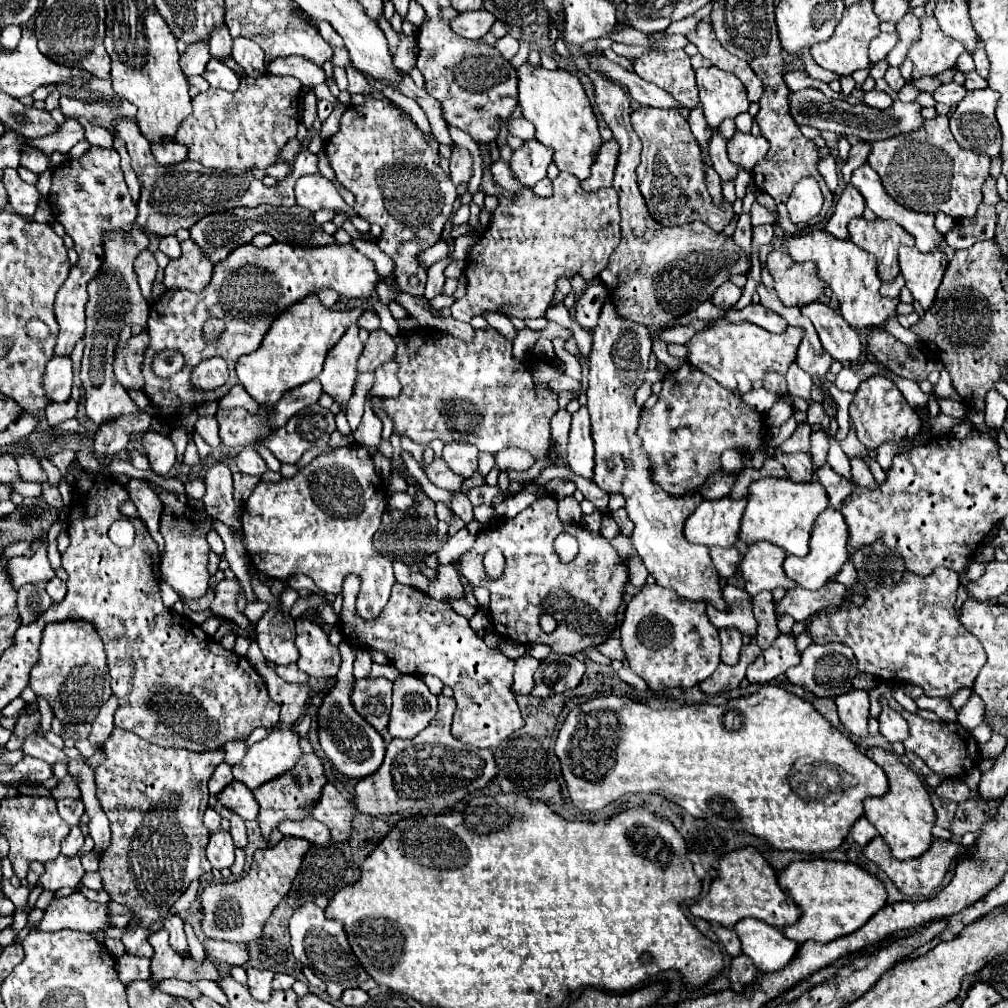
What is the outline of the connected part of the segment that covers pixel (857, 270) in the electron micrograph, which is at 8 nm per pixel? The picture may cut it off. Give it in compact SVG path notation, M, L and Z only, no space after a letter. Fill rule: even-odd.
M823 229L811 231L801 237L793 237L785 243L785 247L793 261L797 263L813 261L817 265L817 277L821 277L821 281L833 291L833 295L839 301L839 311L843 319L853 329L883 327L883 323L889 317L897 317L899 299L889 299L879 293L881 279L877 277L877 265L871 253L861 251L857 245L851 245L849 241L839 241L827 235Z

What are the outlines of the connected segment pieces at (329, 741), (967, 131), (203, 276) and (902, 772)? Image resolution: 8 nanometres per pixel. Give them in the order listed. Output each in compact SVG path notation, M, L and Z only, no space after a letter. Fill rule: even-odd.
M341 641L339 653L343 657L341 669L337 673L337 685L329 691L329 695L323 699L319 711L317 711L317 735L319 735L319 745L325 751L325 757L335 765L335 769L351 779L363 779L379 769L385 757L385 741L383 737L353 709L351 703L351 693L353 693L353 661L357 649Z
M985 87L985 89L977 89L977 91L969 91L965 95L965 99L959 101L957 109L953 111L951 117L951 133L953 139L963 147L963 149L971 149L975 153L983 153L989 157L997 157L999 149L1001 149L1001 131L999 131L999 123L995 119L995 105L997 105L999 93Z
M191 239L181 243L181 251L183 255L179 259L171 259L165 267L163 283L167 289L189 289L199 293L211 281L213 265Z
M875 747L875 749L869 749L867 755L887 773L889 793L885 797L865 799L863 801L865 817L879 831L879 835L885 839L885 843L891 847L891 853L895 859L915 859L921 853L925 853L933 841L931 829L933 829L937 817L935 817L935 809L931 805L929 791L925 789L923 781L917 777L917 773L911 771L907 765L903 765L893 753Z

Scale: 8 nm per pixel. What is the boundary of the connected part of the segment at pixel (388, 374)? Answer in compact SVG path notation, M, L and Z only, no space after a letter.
M387 361L379 369L375 369L375 385L369 391L369 397L397 397L401 391L401 383L397 379L397 363Z

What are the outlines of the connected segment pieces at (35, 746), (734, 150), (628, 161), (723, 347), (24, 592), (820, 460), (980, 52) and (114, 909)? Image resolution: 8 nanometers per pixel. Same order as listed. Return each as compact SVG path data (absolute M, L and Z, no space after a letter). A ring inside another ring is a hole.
M41 733L29 735L29 737L25 739L25 743L21 745L21 751L23 751L23 755L39 757L39 759L51 763L51 765L53 765L55 761L63 761L63 763L69 761L67 755L63 753L63 749L57 749L57 747L53 747L51 743L47 743L47 741L41 737Z
M735 131L735 135L727 141L729 145L729 159L741 167L741 169L747 169L751 171L753 165L757 161L761 161L767 151L769 151L769 141L765 137L755 137L755 135L745 135L741 131Z
M579 47L571 49L571 55L577 57L577 67L593 79L597 109L621 147L613 179L613 189L619 193L621 243L611 253L609 265L605 273L601 273L601 281L607 287L611 301L615 303L621 317L643 323L645 327L669 327L675 319L689 313L699 303L711 299L719 287L719 271L723 271L723 275L745 273L749 269L747 255L733 243L733 239L715 233L699 221L681 227L663 227L661 223L653 221L643 195L639 193L635 177L641 143L629 121L631 99L621 85L607 81L599 73L591 71L587 67L587 55L579 55Z
M717 321L715 325L707 327L705 331L697 333L689 343L689 363L697 367L699 371L713 377L723 387L735 391L737 373L745 373L751 381L763 379L767 373L779 373L785 375L789 365L795 363L797 347L803 339L803 329L799 327L787 327L781 335L773 335L753 323L729 323L729 321Z
M35 583L35 585L21 587L19 589L19 599L17 599L17 609L19 609L21 621L25 625L37 621L37 617L41 617L41 613L45 609L49 609L51 603L53 603L53 599L47 595L45 583Z
M817 431L817 433L811 433L811 463L813 463L813 473L823 467L827 461L827 449L829 449L829 443L827 443L827 437L823 431Z
M979 43L979 47L977 47L977 51L973 53L973 61L975 61L975 71L983 77L983 79L987 79L987 75L989 75L989 59L987 59L987 53L985 53L985 47Z
M107 903L107 909L109 909L109 923L113 927L127 927L133 919L133 913L129 907L121 905L121 903Z

